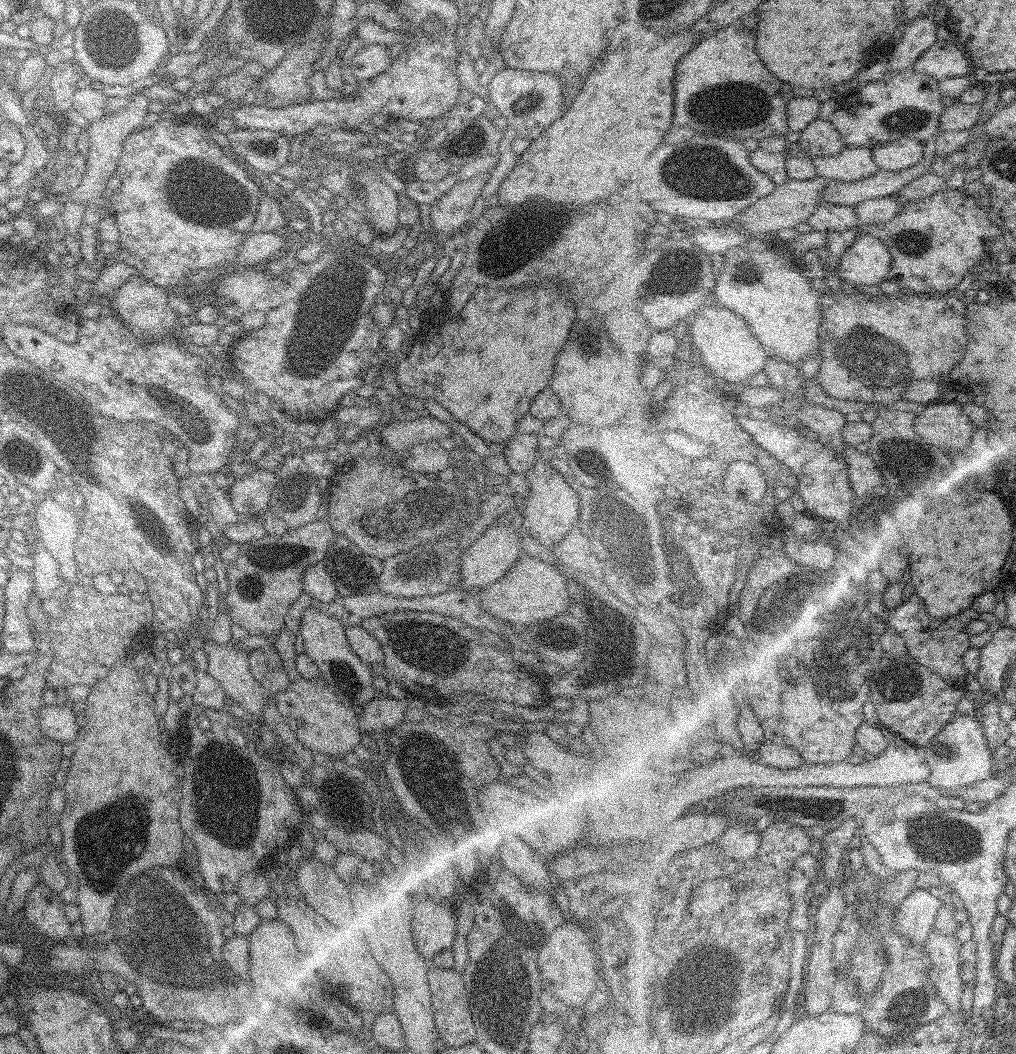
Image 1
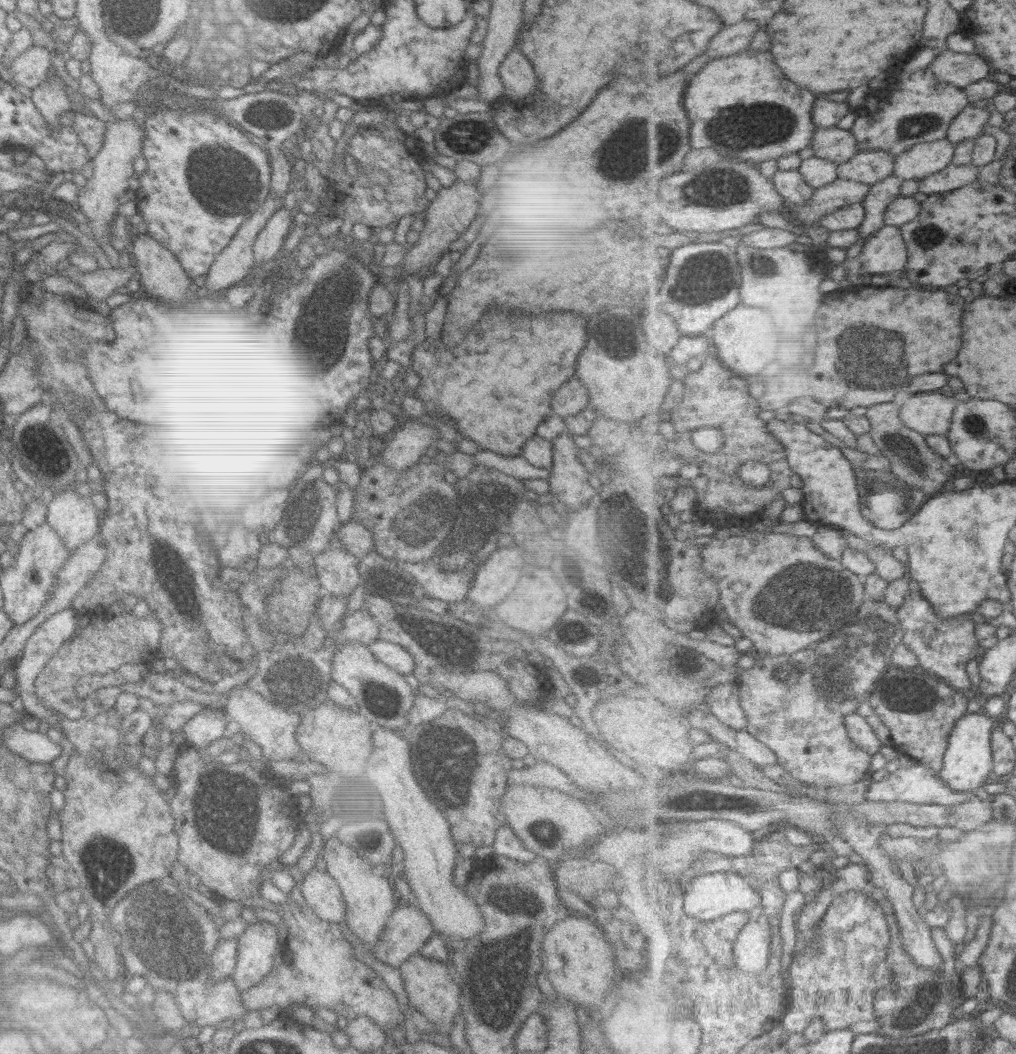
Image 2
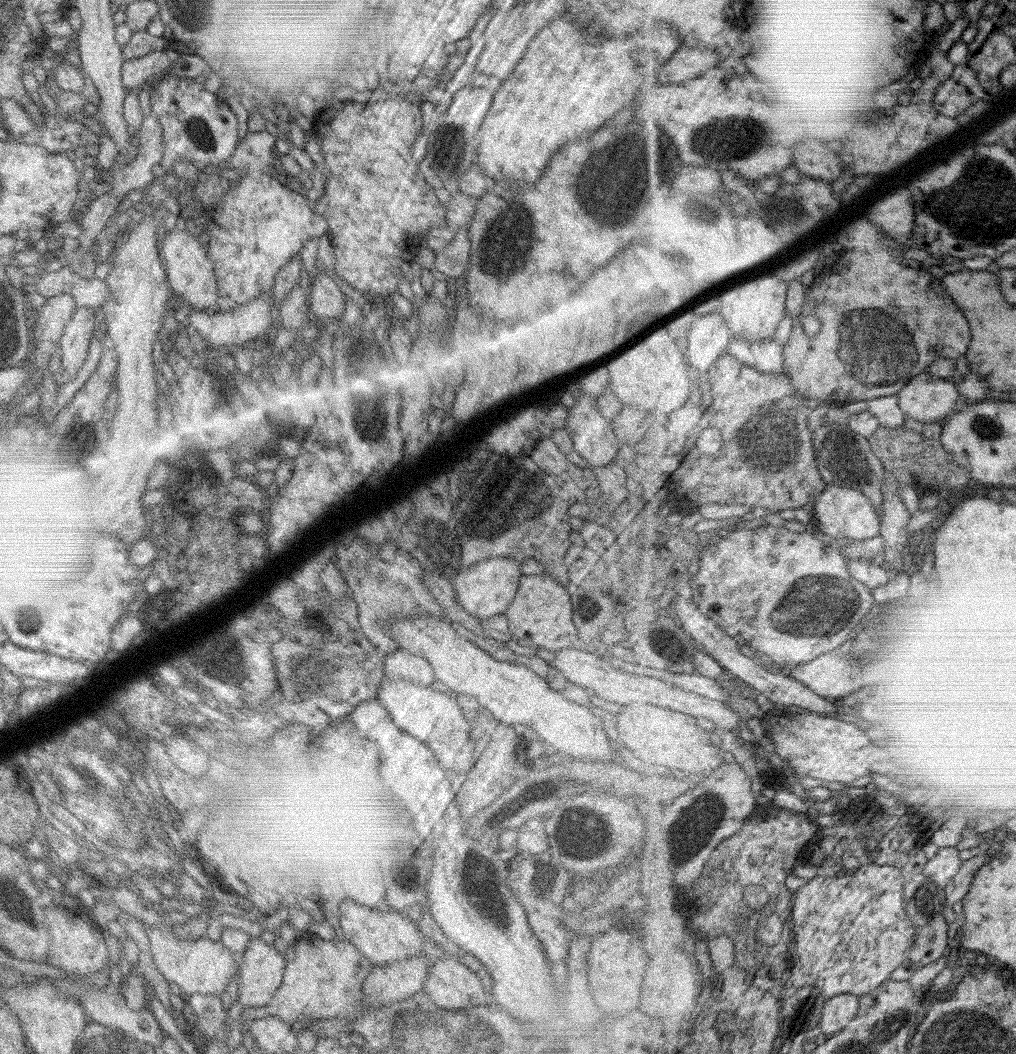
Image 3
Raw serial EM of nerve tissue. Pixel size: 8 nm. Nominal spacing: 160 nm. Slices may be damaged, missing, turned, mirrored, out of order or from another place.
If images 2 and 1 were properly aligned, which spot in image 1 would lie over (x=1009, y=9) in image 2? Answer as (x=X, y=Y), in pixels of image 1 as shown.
(x=991, y=1)

